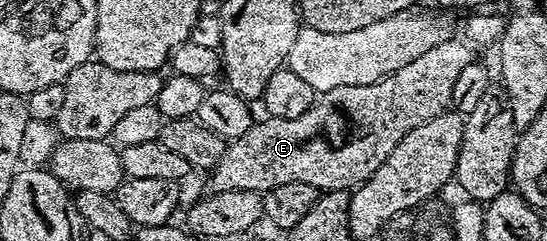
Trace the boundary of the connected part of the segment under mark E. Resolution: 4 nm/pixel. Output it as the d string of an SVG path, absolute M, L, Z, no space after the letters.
M447 39L428 47L424 55L416 55L412 63L404 63L394 73L381 77L371 85L341 85L332 91L321 94L310 109L296 119L267 116L266 121L255 120L254 125L244 131L244 135L233 138L227 144L224 155L215 169L209 170L206 189L212 193L220 191L248 191L256 189L265 191L279 187L284 183L308 183L319 191L331 189L349 190L357 187L367 177L376 172L388 155L416 127L436 119L436 115L447 112L451 108L450 96L452 87L456 87L456 78L464 71L464 67L475 64L475 46L469 40L453 41Z

